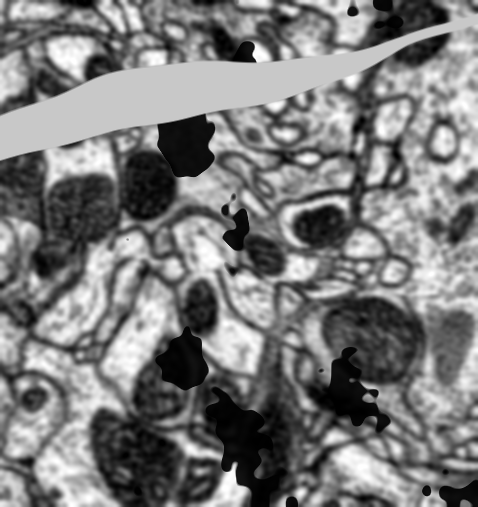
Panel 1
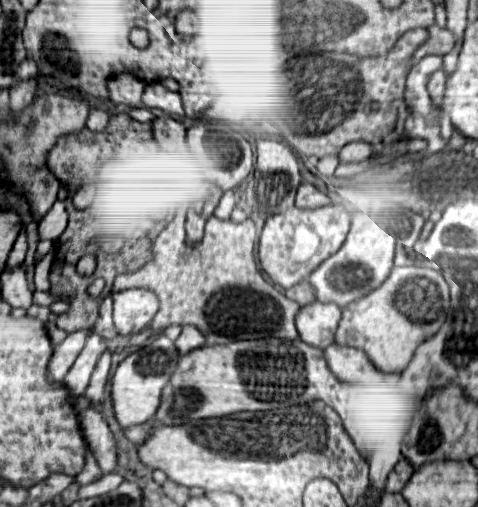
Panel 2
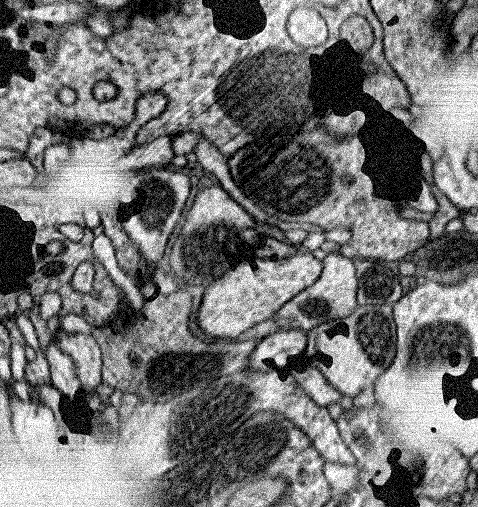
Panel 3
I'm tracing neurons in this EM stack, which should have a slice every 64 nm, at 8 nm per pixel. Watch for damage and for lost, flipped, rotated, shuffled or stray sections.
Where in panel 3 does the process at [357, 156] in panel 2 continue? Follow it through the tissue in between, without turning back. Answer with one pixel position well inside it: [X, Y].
[342, 237]

